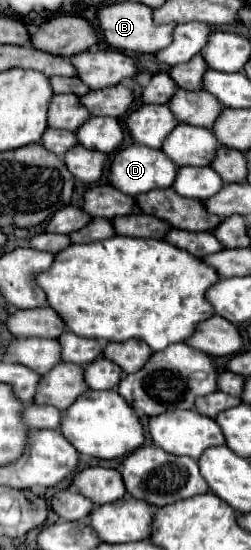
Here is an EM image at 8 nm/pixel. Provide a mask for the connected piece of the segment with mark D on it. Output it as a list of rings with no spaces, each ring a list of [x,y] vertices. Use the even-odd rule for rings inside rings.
[[[131,144],[117,152],[109,180],[121,192],[139,196],[155,188],[171,188],[179,166],[161,150]]]

